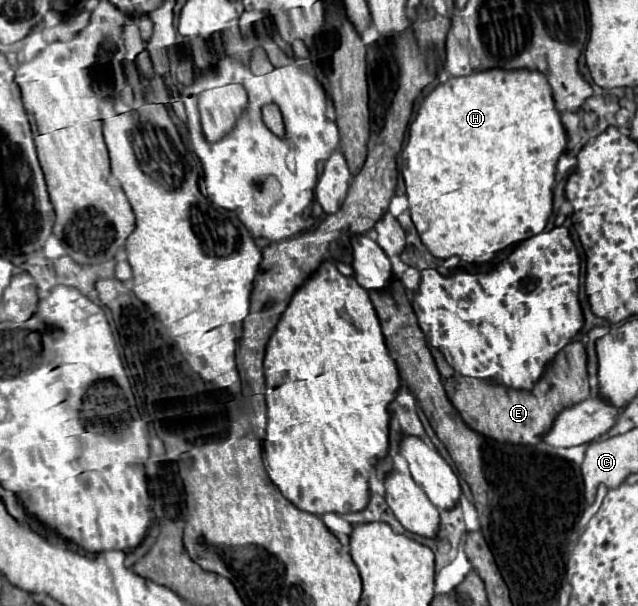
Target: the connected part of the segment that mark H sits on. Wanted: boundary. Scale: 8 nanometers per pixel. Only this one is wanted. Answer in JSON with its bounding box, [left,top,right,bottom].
[402,70,566,264]

